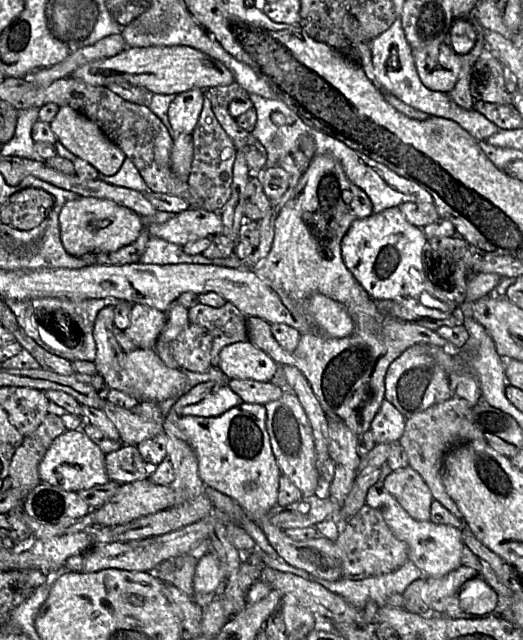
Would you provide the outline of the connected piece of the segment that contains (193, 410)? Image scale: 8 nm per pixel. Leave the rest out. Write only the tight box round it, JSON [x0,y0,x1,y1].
[180,385,242,417]

